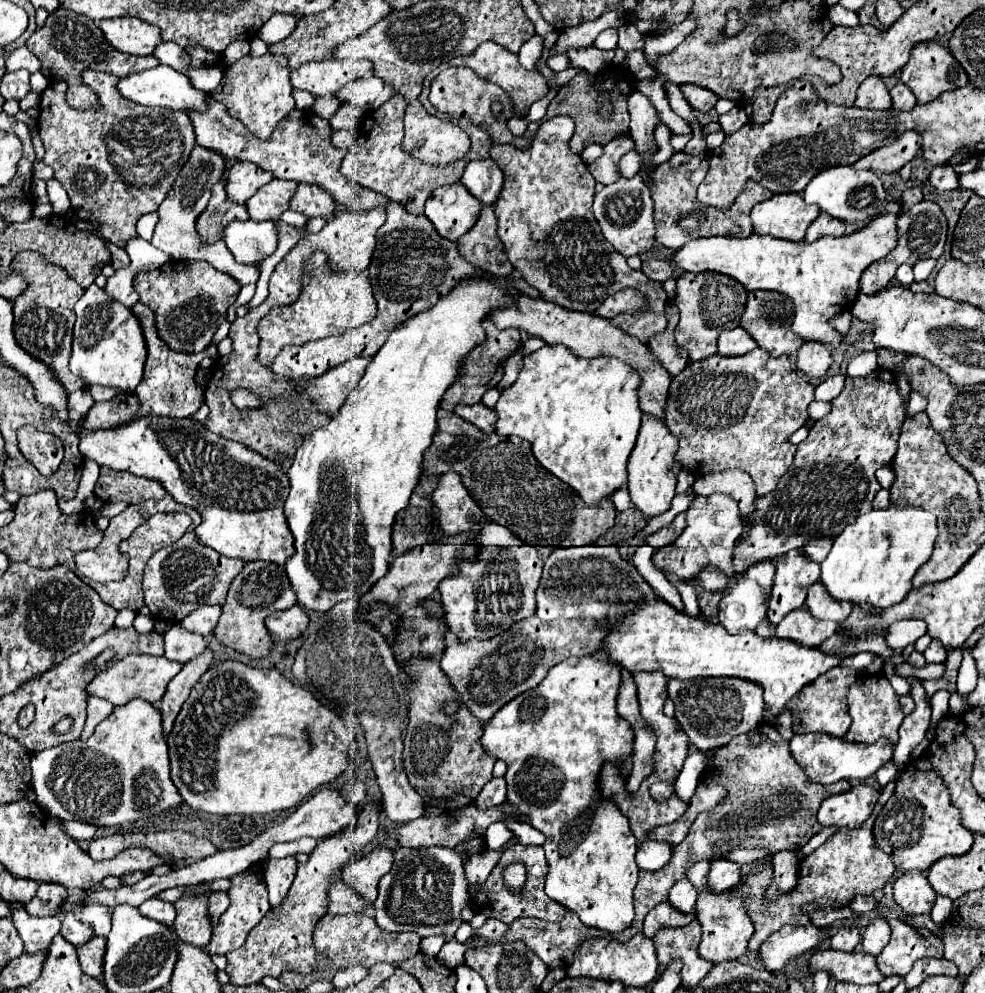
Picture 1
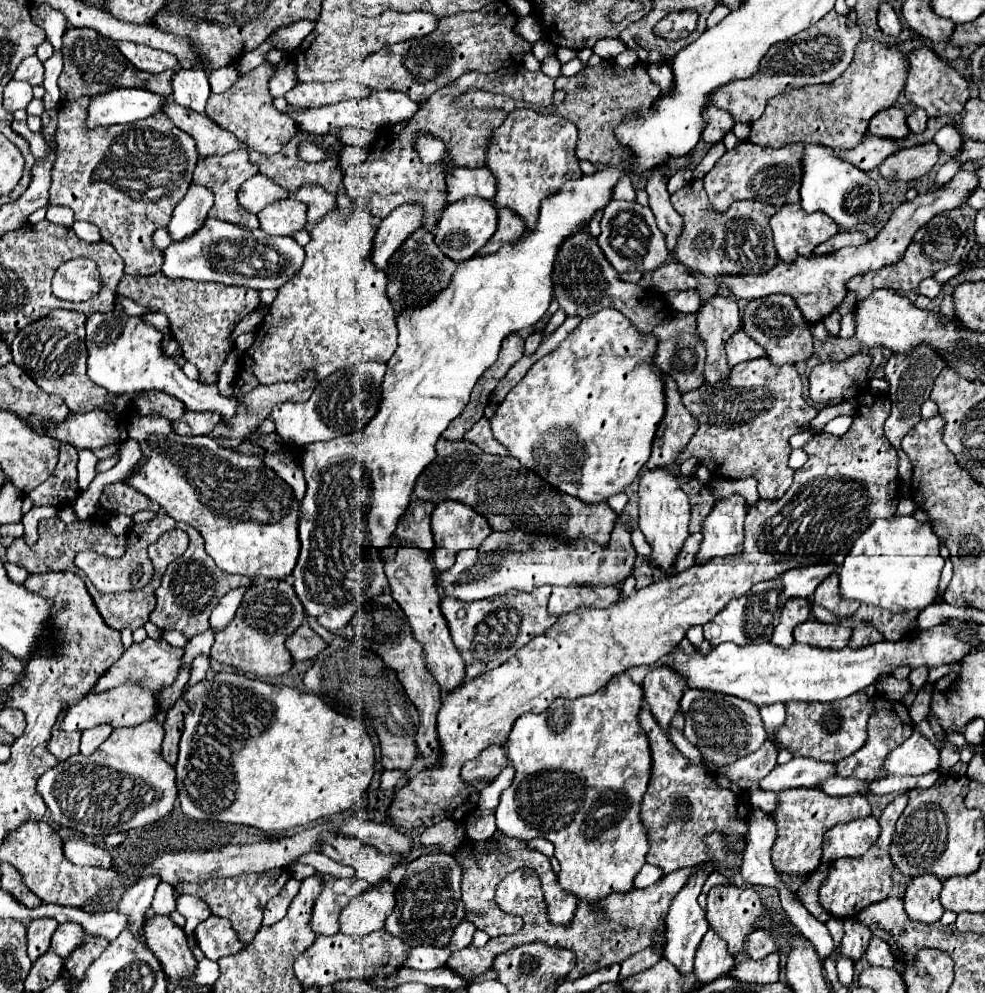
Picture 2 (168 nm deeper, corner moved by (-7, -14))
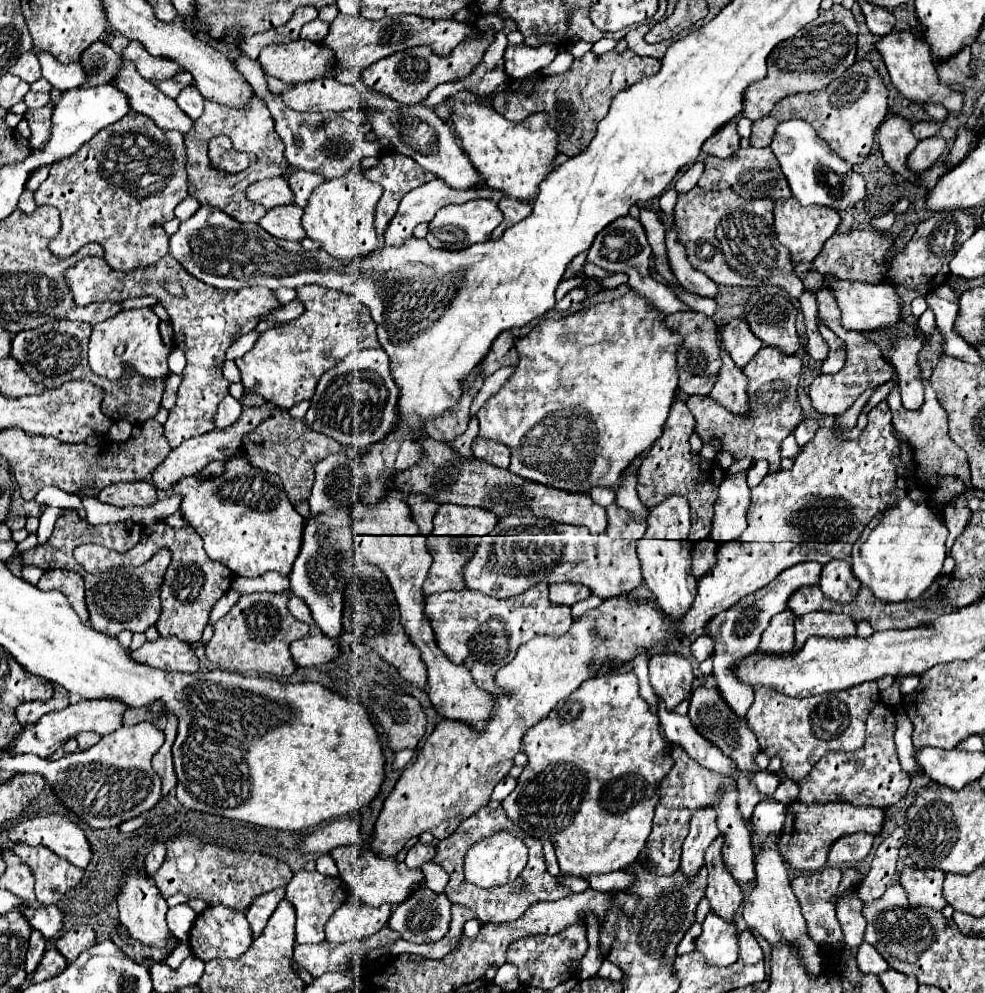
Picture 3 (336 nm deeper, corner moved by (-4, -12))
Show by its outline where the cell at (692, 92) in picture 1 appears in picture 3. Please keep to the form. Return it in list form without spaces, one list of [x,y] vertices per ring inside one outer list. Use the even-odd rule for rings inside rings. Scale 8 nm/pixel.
[[[726,125],[726,129],[720,129],[706,145],[702,145],[702,151],[708,155],[716,155],[722,159],[732,157],[740,147],[740,135],[736,131],[736,125]]]

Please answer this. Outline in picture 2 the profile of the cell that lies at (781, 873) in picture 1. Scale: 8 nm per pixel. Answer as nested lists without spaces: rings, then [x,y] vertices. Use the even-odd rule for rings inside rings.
[[[729,885],[729,887],[713,887],[707,893],[707,921],[709,927],[727,943],[727,949],[733,957],[741,955],[745,951],[747,935],[753,931],[753,925],[757,919],[771,915],[769,909],[761,903],[757,897],[757,891],[751,887],[739,887],[739,885]]]

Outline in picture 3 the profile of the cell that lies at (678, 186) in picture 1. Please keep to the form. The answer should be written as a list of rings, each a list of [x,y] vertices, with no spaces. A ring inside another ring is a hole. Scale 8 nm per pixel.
[[[694,187],[688,193],[680,193],[674,215],[678,241],[686,247],[688,263],[694,269],[706,273],[718,285],[774,285],[782,287],[790,297],[800,297],[804,293],[804,285],[792,269],[790,251],[776,239],[772,207],[774,201],[770,199],[742,199],[732,189],[704,191]]]

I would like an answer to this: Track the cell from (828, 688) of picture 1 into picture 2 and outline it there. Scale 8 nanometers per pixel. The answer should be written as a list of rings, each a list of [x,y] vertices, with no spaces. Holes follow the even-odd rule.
[[[857,691],[857,695],[849,695],[849,699],[839,699],[837,703],[787,703],[785,707],[787,707],[785,727],[775,737],[769,739],[773,739],[779,749],[789,749],[795,757],[813,757],[813,759],[837,763],[863,747],[867,739],[865,725],[869,715],[873,713],[873,697],[867,695],[867,691]]]

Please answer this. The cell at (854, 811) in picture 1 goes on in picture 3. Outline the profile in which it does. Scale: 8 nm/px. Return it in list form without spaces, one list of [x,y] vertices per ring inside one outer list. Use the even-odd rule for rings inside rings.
[[[854,833],[850,837],[842,837],[832,845],[828,853],[828,865],[848,863],[848,861],[858,863],[866,859],[872,845],[874,845],[874,837],[870,837],[868,833]]]

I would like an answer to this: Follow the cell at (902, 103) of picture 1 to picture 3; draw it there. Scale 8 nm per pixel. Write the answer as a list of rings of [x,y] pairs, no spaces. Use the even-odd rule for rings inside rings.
[[[920,121],[920,123],[912,125],[914,135],[920,137],[920,139],[926,139],[926,137],[936,135],[940,131],[940,127],[942,127],[942,123],[936,123],[936,121]]]

